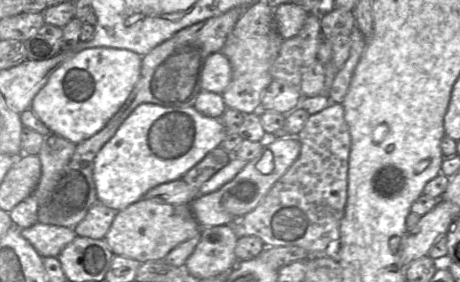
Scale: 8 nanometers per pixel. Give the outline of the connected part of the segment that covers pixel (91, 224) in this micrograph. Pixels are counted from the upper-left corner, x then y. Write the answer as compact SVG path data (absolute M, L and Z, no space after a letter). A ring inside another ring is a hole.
M97 201L88 210L84 219L74 228L74 232L79 237L104 239L117 212Z

